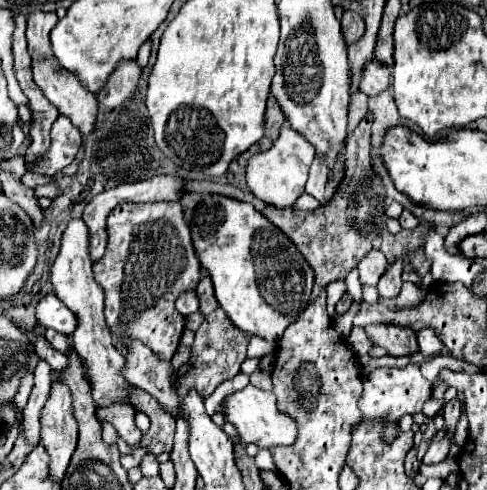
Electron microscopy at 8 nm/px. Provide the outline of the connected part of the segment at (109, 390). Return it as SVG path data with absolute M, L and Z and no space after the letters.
M71 219L63 237L61 237L61 249L59 255L51 267L51 281L53 281L53 293L75 313L77 317L77 329L71 335L73 347L79 353L79 357L87 365L89 375L89 387L91 397L97 409L109 407L111 403L131 403L131 385L123 377L125 369L125 357L117 353L117 349L111 343L111 333L103 319L103 299L105 293L101 285L95 281L91 271L91 257L89 257L89 229L83 223L83 219Z

